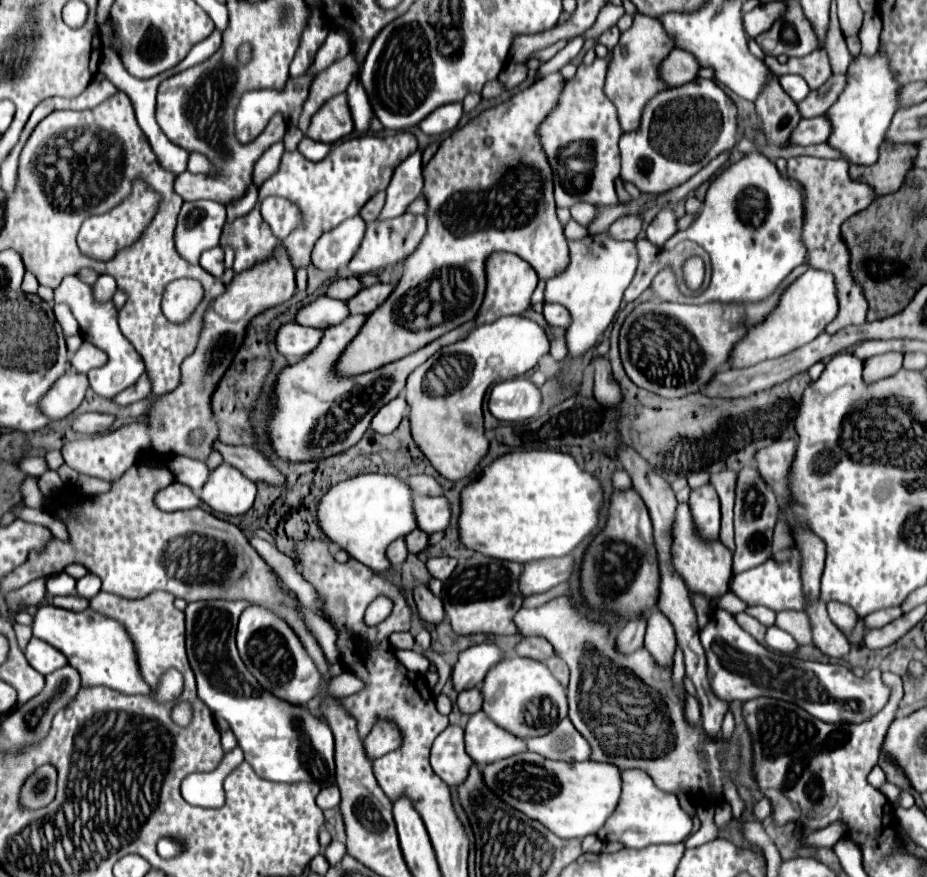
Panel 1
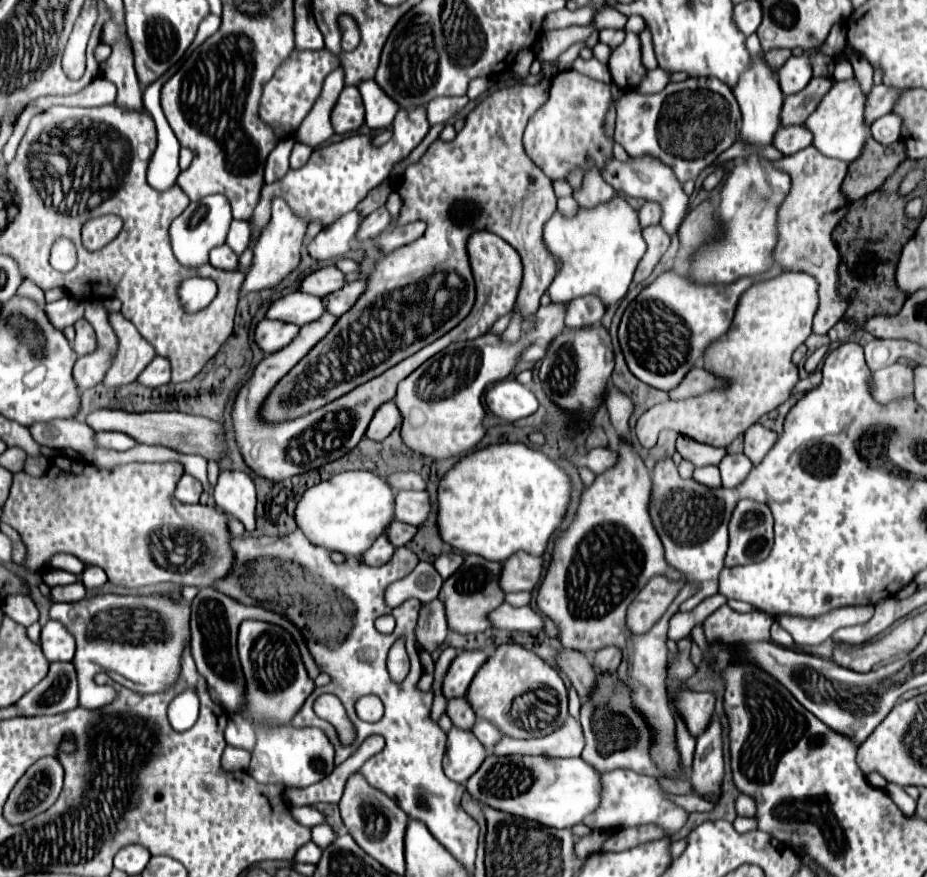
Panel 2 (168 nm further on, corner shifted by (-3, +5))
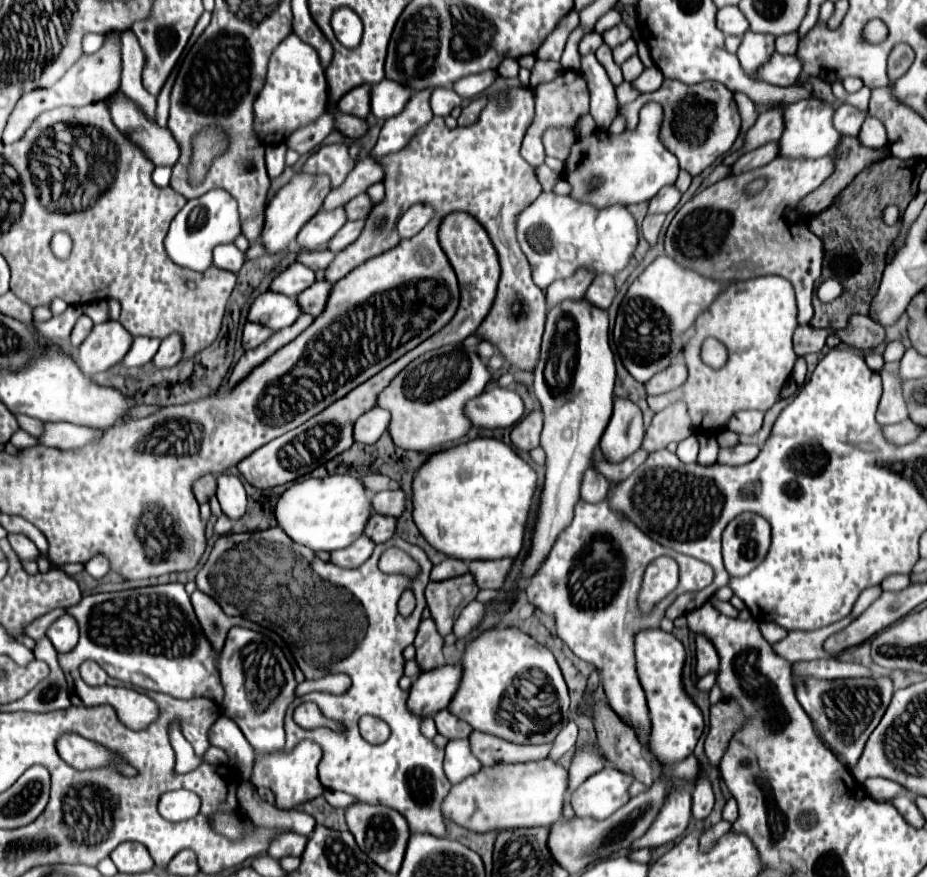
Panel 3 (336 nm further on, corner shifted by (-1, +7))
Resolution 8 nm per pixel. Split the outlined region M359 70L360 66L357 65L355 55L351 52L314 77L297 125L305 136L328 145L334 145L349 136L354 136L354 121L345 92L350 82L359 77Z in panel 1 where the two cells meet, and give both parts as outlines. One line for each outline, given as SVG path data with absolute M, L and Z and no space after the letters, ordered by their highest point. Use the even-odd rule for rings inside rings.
M351 52L314 77L297 125L304 135L307 134L313 114L334 96L345 93L350 82L359 77L359 70L360 66L357 65L355 55Z
M346 93L338 94L313 114L307 134L316 142L334 145L338 141L354 136L354 121Z

